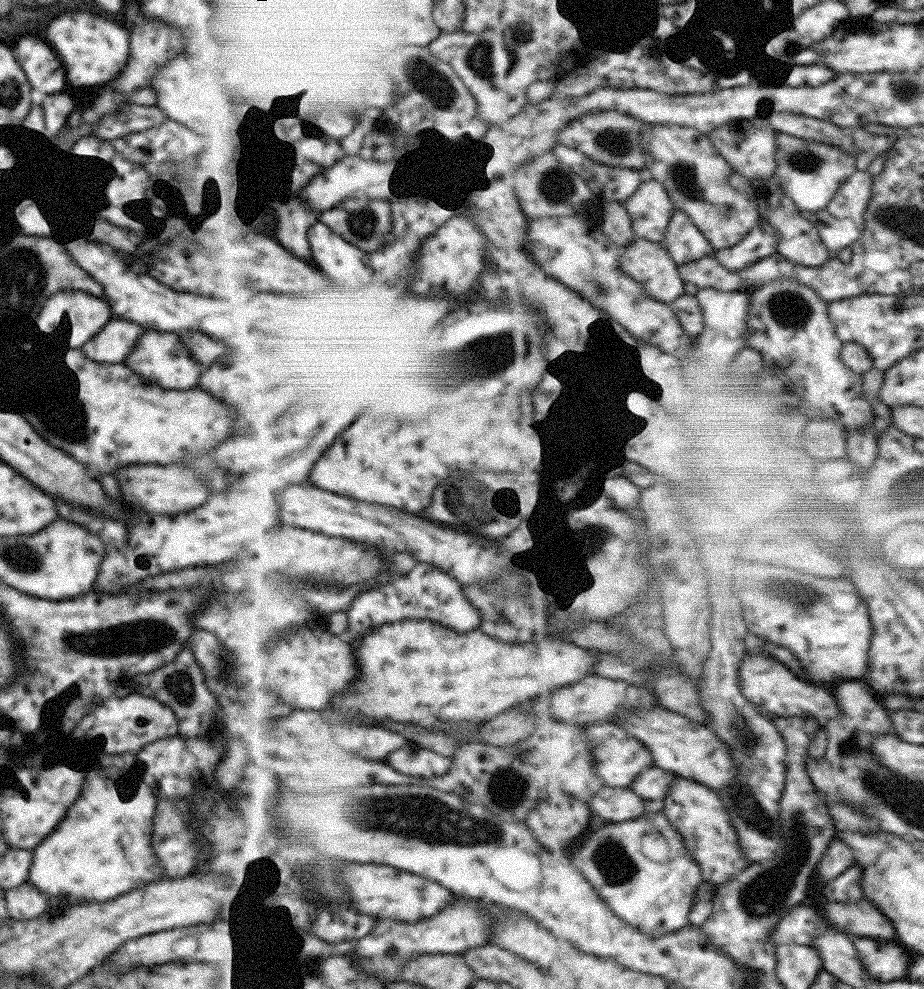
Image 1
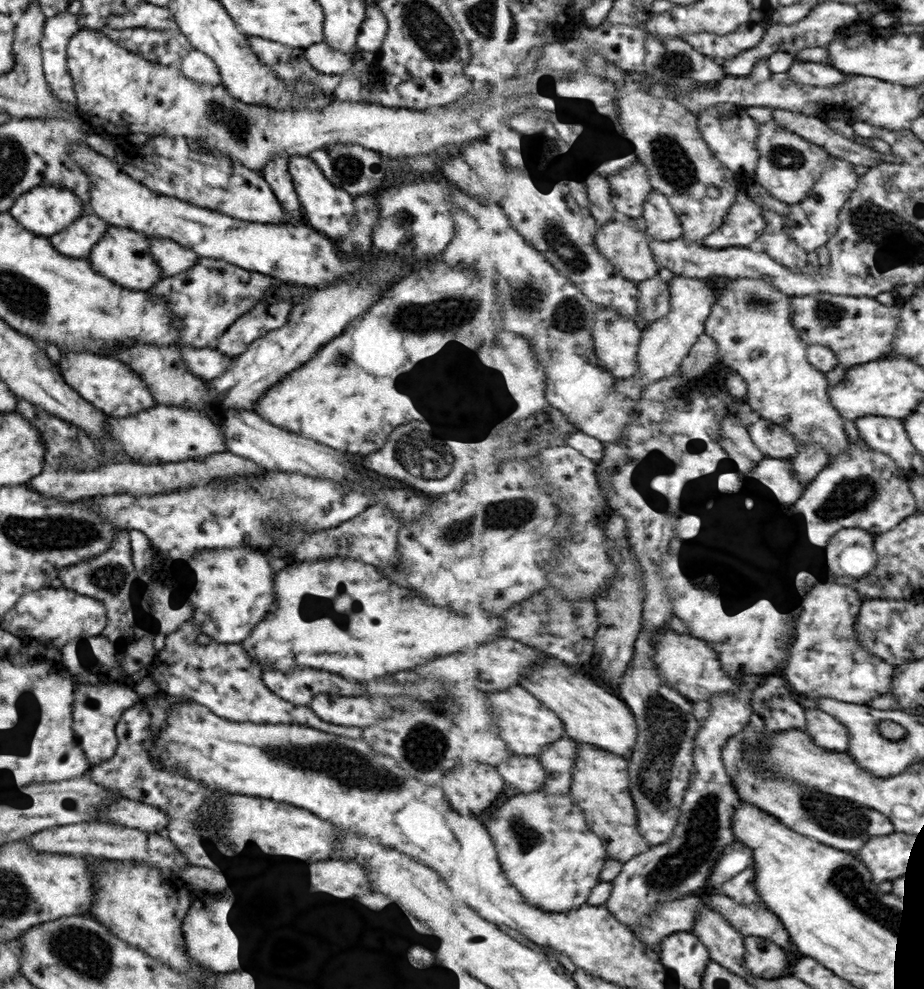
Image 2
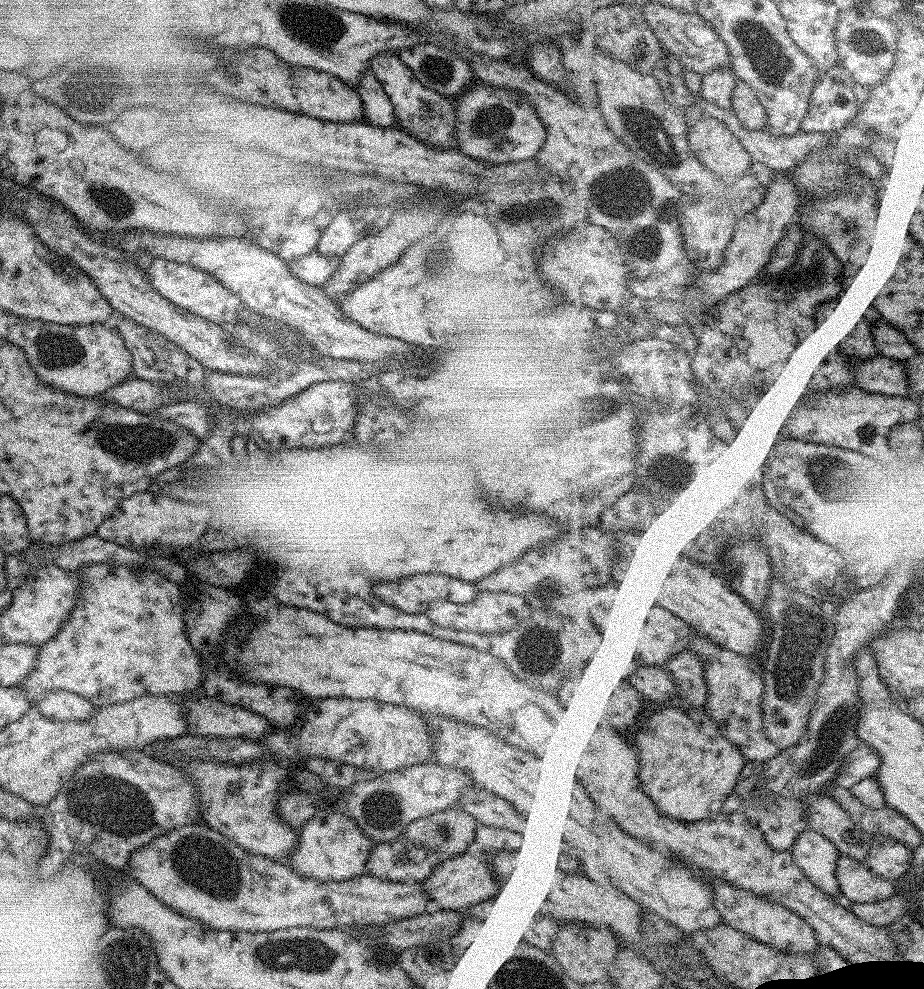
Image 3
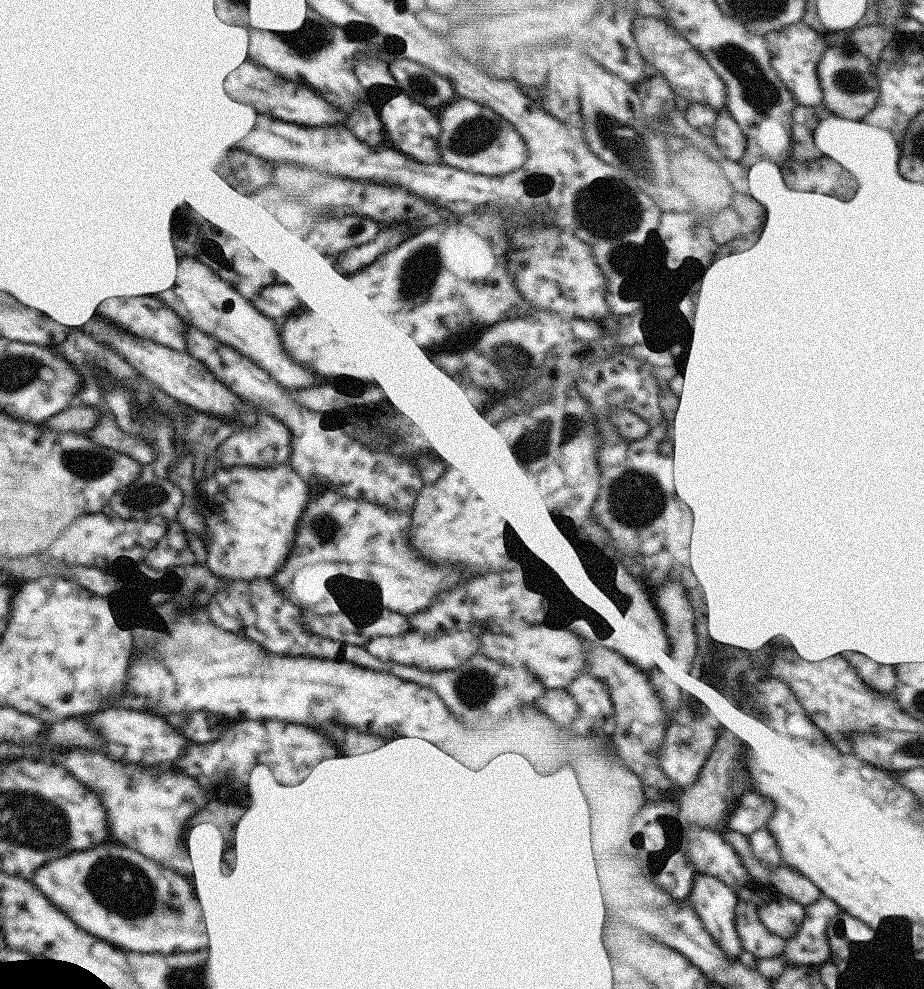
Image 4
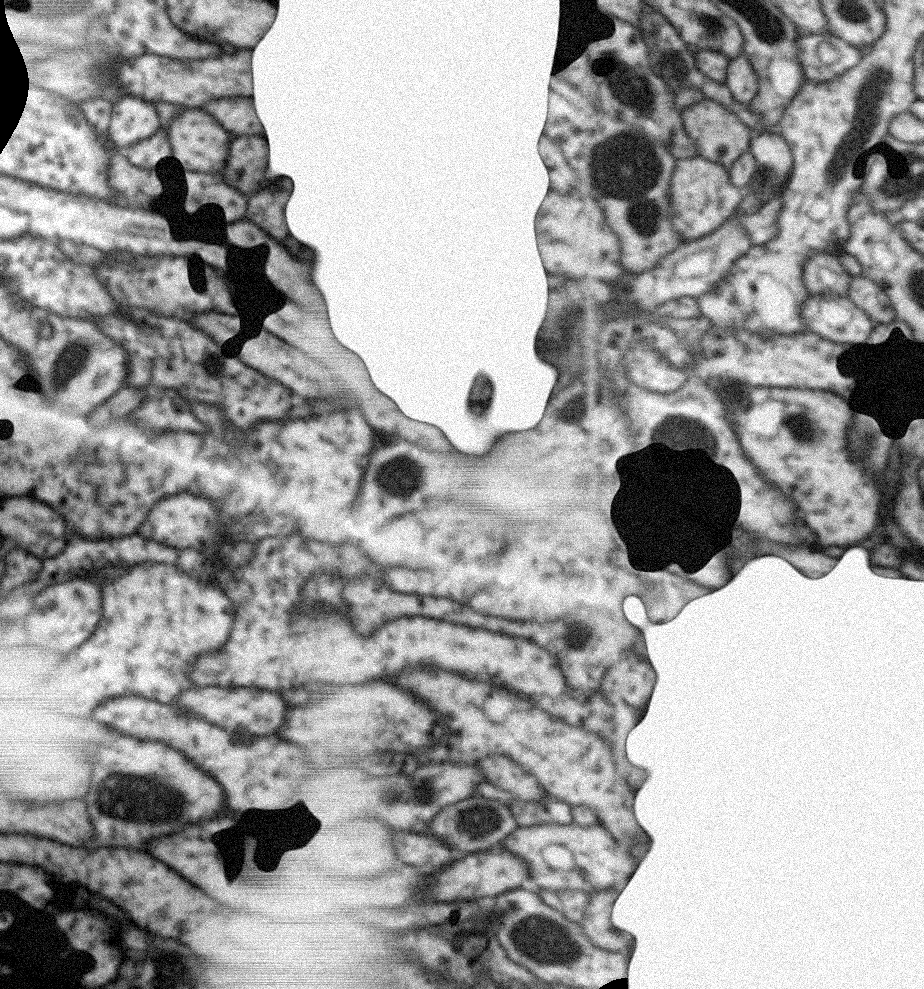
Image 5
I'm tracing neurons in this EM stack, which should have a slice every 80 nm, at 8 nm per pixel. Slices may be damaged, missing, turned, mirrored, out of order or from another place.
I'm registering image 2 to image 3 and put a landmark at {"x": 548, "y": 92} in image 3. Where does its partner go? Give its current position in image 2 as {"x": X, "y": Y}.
{"x": 453, "y": 192}

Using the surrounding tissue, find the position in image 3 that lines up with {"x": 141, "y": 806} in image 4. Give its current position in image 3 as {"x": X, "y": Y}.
{"x": 220, "y": 787}

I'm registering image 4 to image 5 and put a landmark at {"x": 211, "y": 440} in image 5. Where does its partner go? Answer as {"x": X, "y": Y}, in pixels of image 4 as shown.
{"x": 145, "y": 470}

